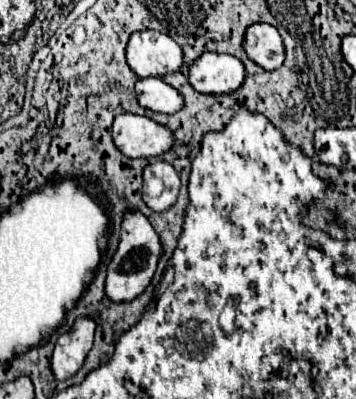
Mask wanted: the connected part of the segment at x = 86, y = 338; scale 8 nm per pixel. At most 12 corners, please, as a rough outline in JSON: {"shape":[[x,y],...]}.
{"shape":[[75,320],[51,356],[57,380],[73,376],[93,346],[95,320]]}

